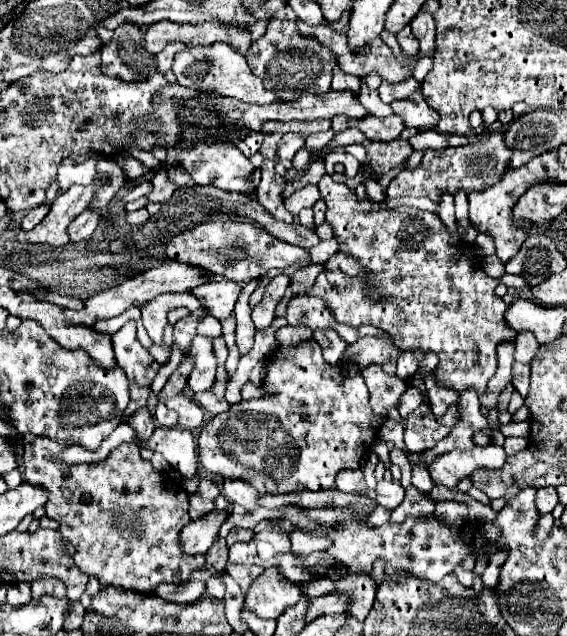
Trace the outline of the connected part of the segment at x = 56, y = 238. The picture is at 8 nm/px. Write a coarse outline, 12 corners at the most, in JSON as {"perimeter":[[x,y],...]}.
{"perimeter":[[108,172],[96,182],[56,196],[48,216],[32,230],[20,242],[68,244],[66,228],[88,208],[96,190],[110,184]]}

